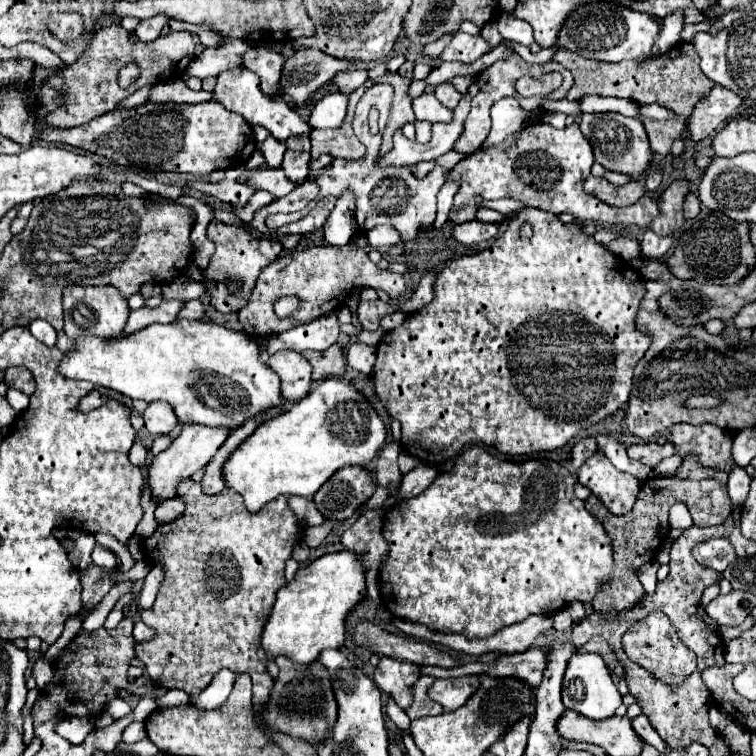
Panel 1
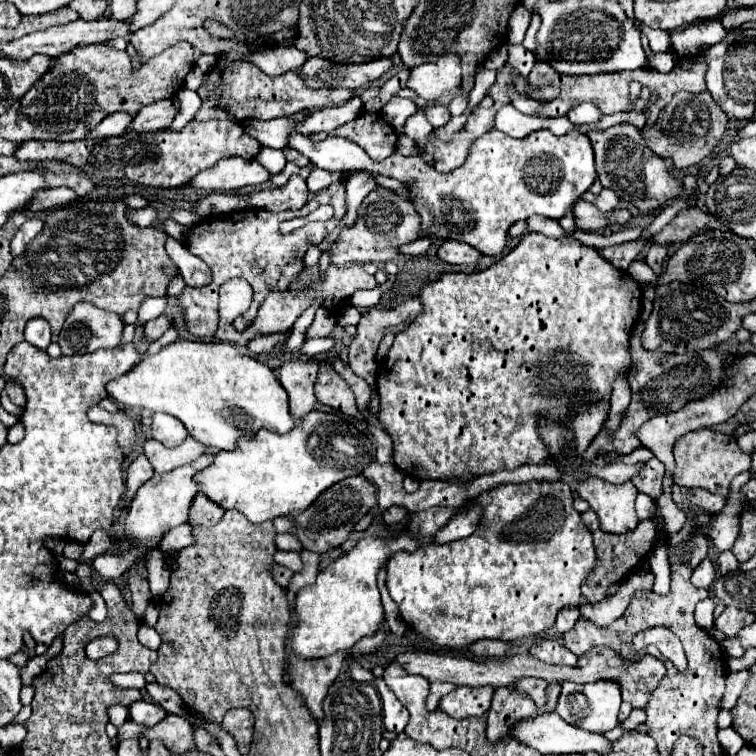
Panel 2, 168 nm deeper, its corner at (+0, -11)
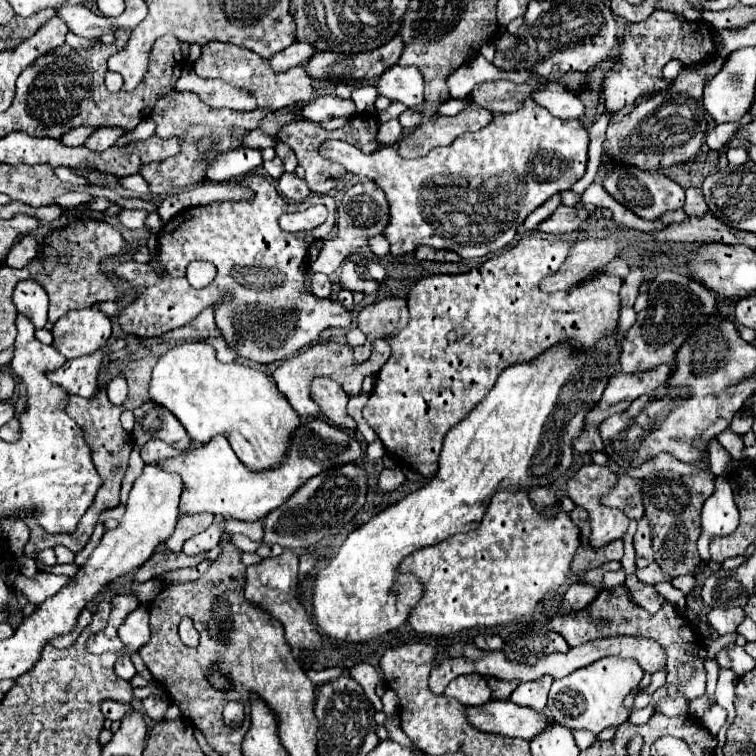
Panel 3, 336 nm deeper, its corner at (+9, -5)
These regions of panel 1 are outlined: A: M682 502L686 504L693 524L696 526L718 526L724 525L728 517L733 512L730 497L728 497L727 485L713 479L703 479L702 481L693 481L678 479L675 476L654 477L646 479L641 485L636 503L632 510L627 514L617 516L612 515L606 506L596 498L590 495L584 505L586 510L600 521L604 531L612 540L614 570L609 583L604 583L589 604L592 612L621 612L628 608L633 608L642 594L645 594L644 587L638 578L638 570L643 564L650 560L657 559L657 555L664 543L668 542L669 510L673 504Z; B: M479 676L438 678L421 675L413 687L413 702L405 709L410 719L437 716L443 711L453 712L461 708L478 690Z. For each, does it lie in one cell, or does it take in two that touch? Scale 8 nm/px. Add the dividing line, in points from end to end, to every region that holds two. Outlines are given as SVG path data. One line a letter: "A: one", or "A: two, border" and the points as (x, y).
A: one
B: two, border (435, 679), (427, 690), (427, 695), (437, 701), (444, 709)

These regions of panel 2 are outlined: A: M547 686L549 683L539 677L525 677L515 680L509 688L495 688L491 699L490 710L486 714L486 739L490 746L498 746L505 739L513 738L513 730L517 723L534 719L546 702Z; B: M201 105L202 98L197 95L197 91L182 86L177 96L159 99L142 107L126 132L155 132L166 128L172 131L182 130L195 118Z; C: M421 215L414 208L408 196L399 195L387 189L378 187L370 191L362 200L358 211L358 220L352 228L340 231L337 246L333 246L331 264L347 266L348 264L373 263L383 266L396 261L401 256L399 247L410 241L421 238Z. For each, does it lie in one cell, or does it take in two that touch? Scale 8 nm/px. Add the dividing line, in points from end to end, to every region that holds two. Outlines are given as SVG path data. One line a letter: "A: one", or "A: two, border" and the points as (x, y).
A: two, border (509, 687), (524, 693), (538, 708)
B: two, border (177, 96), (179, 110), (170, 123), (169, 128)
C: one

